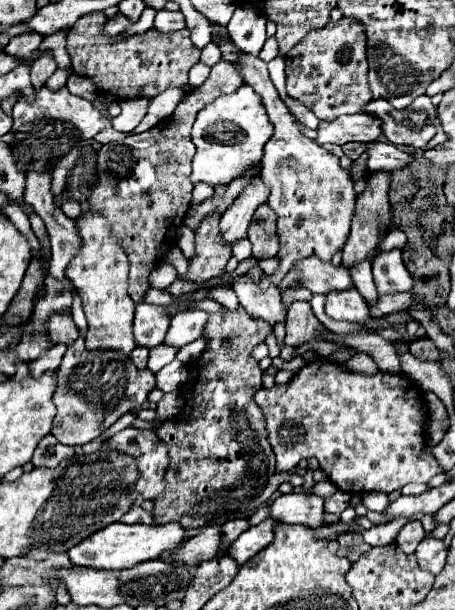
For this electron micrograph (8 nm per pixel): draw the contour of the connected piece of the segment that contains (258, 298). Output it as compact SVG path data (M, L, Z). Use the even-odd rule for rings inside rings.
M251 267L245 273L245 277L237 279L233 283L233 291L237 293L239 303L247 309L247 313L275 325L277 321L283 321L287 315L281 305L281 291L275 285L271 285L269 289L263 291L259 287L261 275L263 275L263 271L259 267Z

